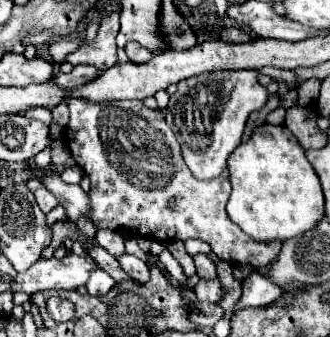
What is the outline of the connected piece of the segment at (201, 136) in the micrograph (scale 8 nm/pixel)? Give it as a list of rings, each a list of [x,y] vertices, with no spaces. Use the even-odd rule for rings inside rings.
[[[254,69],[216,71],[178,83],[178,91],[170,97],[170,103],[164,109],[164,117],[182,145],[184,161],[194,177],[212,179],[224,173],[230,153],[240,145],[248,115],[260,111],[268,97],[270,93],[258,83],[258,71]]]

